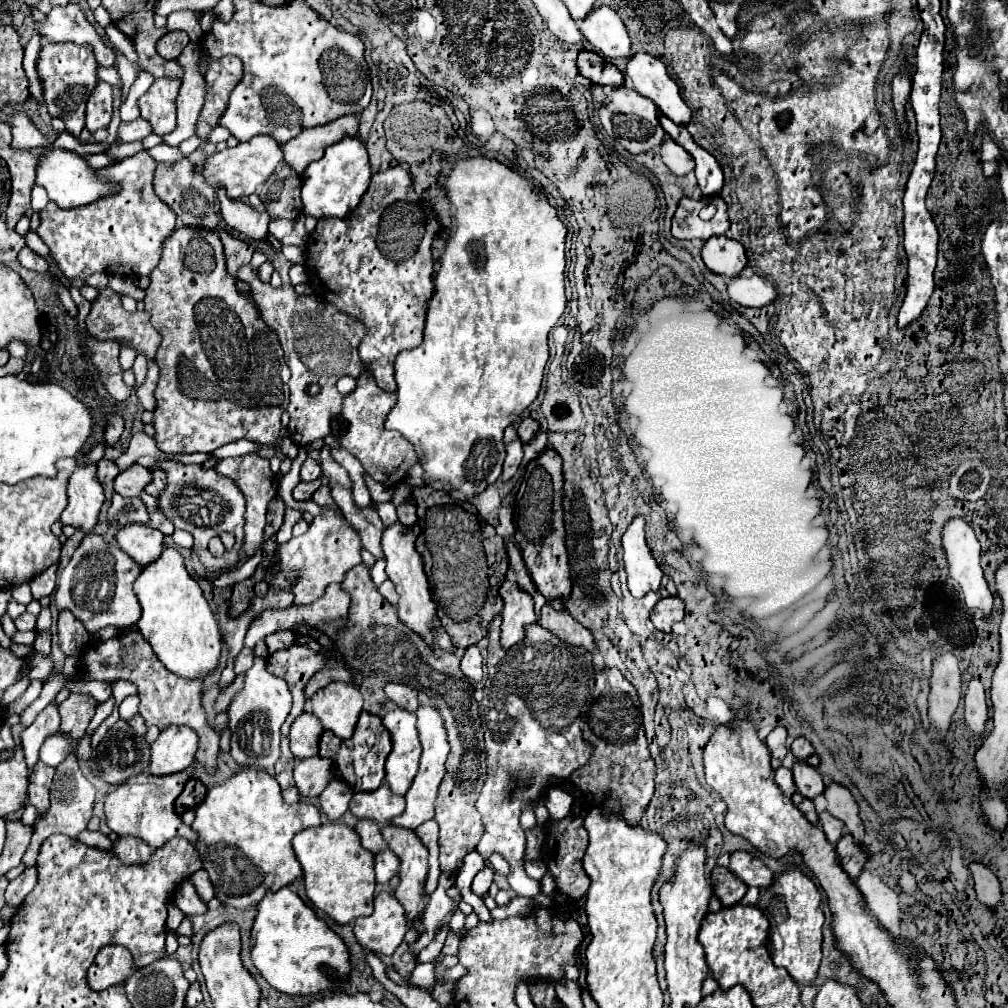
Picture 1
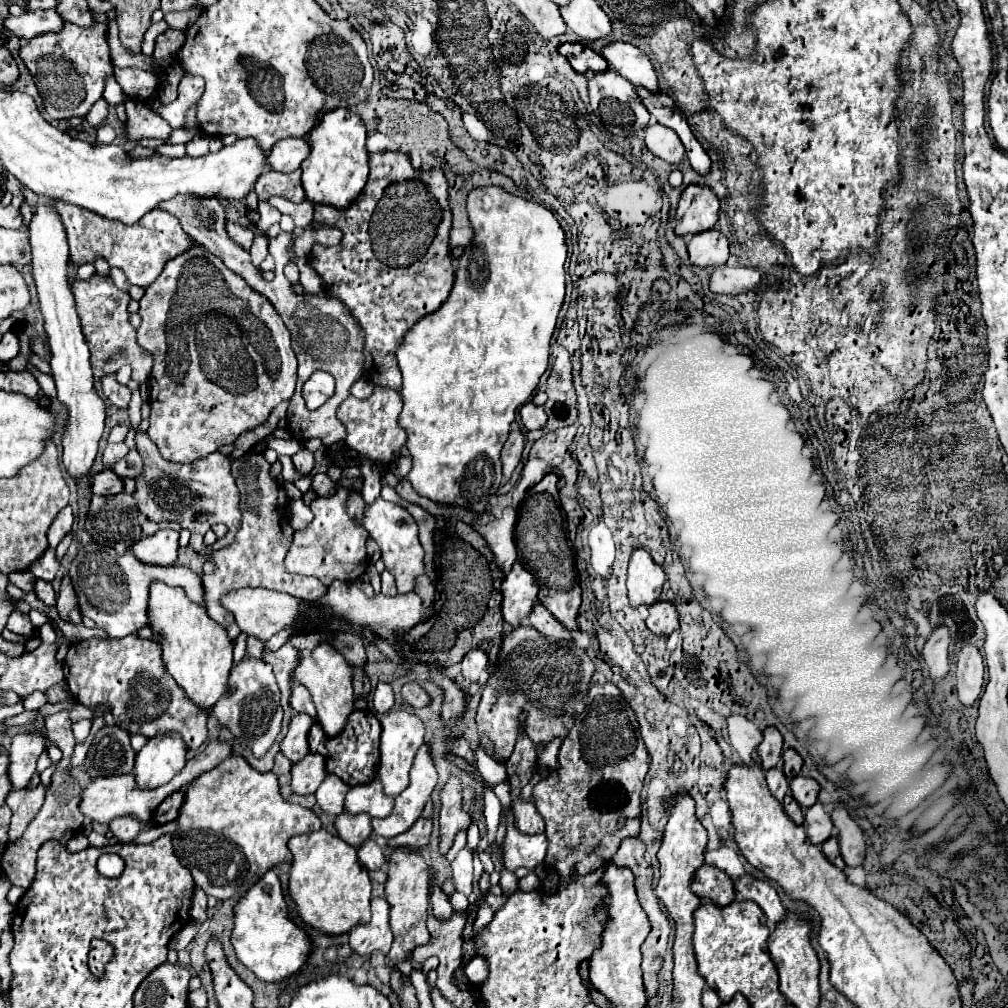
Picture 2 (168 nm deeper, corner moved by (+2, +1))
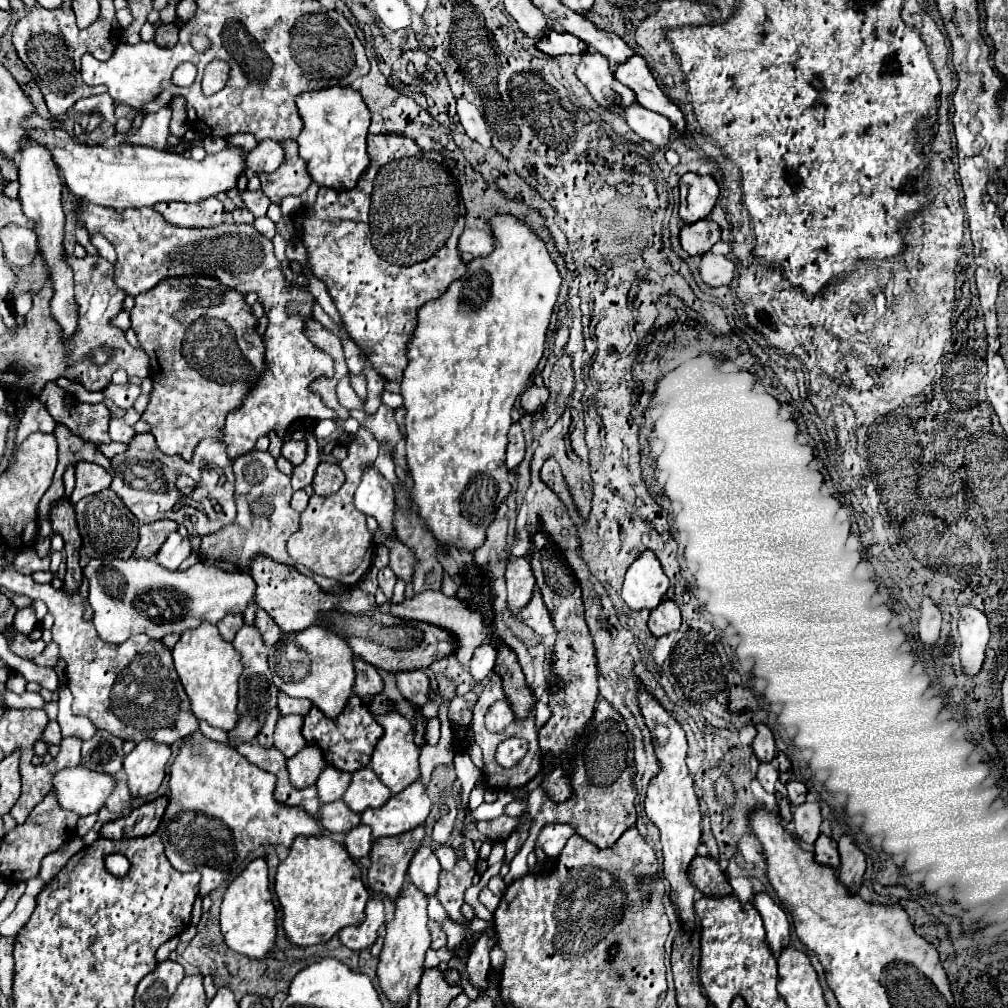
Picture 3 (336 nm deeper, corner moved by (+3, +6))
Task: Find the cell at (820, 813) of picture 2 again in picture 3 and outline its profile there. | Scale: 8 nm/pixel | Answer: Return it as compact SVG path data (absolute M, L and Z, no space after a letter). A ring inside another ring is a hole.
M805 802L795 808L793 812L795 832L803 842L813 844L819 838L819 826L821 826L821 810L817 802Z

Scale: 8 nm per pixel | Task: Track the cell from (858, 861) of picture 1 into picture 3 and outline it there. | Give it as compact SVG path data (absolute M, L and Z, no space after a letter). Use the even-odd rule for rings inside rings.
M821 834L815 842L815 860L823 866L831 866L831 868L839 868L839 852L837 852L837 844L831 836Z

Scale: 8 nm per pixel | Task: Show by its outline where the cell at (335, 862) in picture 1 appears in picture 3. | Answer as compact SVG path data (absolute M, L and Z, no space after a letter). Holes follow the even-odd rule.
M329 836L295 838L289 856L277 868L275 894L283 912L285 936L295 946L321 944L345 926L359 926L365 920L363 914L369 900L359 866Z

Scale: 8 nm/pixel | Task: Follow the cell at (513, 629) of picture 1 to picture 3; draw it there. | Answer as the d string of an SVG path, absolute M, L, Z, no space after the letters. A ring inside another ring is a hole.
M509 556L505 582L507 582L509 610L517 614L523 606L527 606L529 598L533 596L533 588L535 588L535 576L533 576L533 570L527 558Z

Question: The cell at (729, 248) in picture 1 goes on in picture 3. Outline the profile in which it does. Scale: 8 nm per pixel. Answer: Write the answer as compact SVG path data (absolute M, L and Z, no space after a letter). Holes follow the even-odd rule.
M697 220L693 224L685 224L679 232L679 240L681 240L681 248L689 254L689 256L701 256L705 252L711 250L711 246L715 242L719 242L721 238L721 228L713 222L713 220Z

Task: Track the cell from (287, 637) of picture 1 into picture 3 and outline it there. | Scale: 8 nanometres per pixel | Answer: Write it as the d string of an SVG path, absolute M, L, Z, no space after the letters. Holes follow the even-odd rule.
M355 658L355 696L363 698L367 704L371 702L373 696L377 696L379 692L383 692L383 680L377 674L375 666L363 662L361 658Z

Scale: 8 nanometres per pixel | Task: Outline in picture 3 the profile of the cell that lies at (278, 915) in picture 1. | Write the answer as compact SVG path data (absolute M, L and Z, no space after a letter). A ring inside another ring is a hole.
M265 858L251 860L245 870L227 886L221 902L221 932L227 946L249 958L269 956L275 944L275 906L271 902Z

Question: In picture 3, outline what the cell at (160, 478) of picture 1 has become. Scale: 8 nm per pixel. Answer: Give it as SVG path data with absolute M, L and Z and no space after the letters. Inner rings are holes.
M49 382L49 386L45 386L45 392L41 392L39 400L45 404L57 424L67 426L83 440L95 442L107 458L113 458L113 454L121 454L125 450L125 444L113 442L105 436L105 422L111 420L111 412L105 404L79 402L77 406L67 406L65 390L61 390L55 382Z

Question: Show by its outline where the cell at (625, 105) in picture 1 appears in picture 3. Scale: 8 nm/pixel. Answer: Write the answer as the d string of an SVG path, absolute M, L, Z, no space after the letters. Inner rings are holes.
M593 50L581 54L581 64L577 66L575 76L587 86L595 102L611 112L621 112L625 106L635 102L635 94L617 78L613 78L611 64L603 54Z

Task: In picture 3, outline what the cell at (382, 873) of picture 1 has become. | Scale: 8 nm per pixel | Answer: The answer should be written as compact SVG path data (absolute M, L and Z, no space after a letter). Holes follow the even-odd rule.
M355 826L345 834L345 850L349 852L351 858L361 858L361 856L369 856L369 846L371 846L371 830L369 826Z

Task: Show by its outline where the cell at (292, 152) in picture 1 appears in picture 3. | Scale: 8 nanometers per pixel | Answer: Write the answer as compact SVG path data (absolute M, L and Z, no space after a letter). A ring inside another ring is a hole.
M261 140L245 158L247 168L253 170L255 174L261 174L261 172L269 174L277 170L281 162L283 162L283 150L281 150L281 144L275 140Z

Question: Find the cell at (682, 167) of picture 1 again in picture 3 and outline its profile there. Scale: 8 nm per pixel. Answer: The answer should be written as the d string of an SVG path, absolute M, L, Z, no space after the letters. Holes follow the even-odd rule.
M631 104L625 108L625 120L631 126L633 132L637 132L641 138L651 142L657 148L669 146L669 134L671 134L671 122L669 118L651 112L643 108L641 104Z

